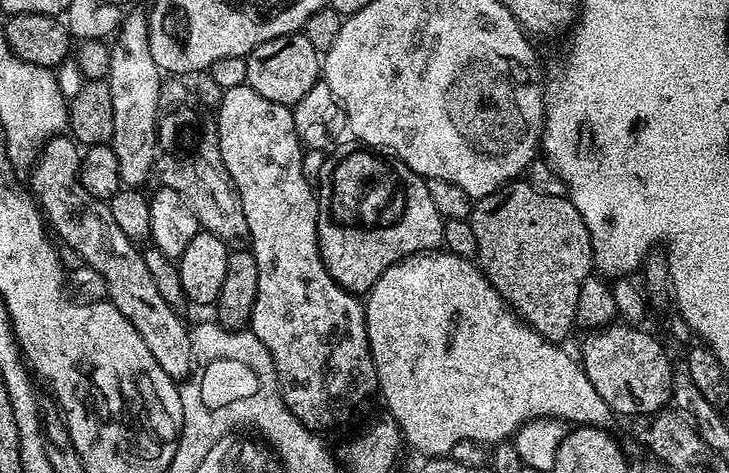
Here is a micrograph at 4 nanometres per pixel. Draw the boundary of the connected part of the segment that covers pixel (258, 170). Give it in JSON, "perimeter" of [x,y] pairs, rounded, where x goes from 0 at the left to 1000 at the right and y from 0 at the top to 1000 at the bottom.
{"perimeter":[[[336,175],[332,182],[307,188],[307,203],[302,209],[300,222],[295,230],[294,252],[296,256],[296,281],[299,283],[299,309],[305,326],[305,342],[316,368],[318,389],[324,395],[324,408],[332,427],[332,452],[337,452],[337,478],[340,480],[339,505],[346,507],[343,529],[354,554],[354,622],[348,630],[343,700],[357,717],[359,732],[365,732],[365,740],[370,740],[370,757],[379,776],[379,805],[398,873],[403,875],[403,884],[417,905],[422,905],[435,918],[446,918],[444,913],[453,911],[454,905],[466,905],[471,896],[480,894],[492,875],[494,860],[510,835],[513,839],[517,835],[521,818],[516,797],[513,757],[508,748],[502,689],[499,687],[499,645],[492,624],[476,617],[468,600],[458,596],[458,588],[453,588],[447,562],[439,550],[439,522],[436,520],[436,436],[439,425],[429,383],[422,381],[416,366],[418,315],[414,311],[409,283],[403,275],[401,228],[392,220],[370,216],[370,207],[359,207],[359,199],[354,199]]]}

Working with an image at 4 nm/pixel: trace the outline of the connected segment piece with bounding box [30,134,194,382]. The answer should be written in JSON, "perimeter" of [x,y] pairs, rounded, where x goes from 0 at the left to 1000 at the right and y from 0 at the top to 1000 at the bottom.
{"perimeter":[[[97,285],[71,290],[58,307],[43,349],[43,404],[80,507],[82,497],[81,514],[100,524],[117,560],[126,564],[144,590],[147,632],[176,674],[178,689],[195,706],[195,723],[200,723],[206,748],[211,748],[211,765],[228,782],[233,801],[251,808],[263,786],[266,767],[259,687],[252,687],[247,679],[247,660],[222,630],[196,554],[196,531],[173,495],[167,495],[152,461],[147,429],[125,414],[110,389],[111,328],[111,307]]]}

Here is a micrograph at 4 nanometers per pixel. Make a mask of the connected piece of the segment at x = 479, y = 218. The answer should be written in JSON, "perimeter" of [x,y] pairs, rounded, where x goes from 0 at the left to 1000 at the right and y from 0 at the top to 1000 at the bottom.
{"perimeter":[[[709,376],[657,416],[649,429],[645,471],[653,505],[656,564],[678,605],[678,613],[683,613],[697,649],[720,685],[743,706],[743,715],[774,723],[790,685],[793,613],[798,613],[798,596],[815,575],[812,499],[804,469],[798,469],[798,452],[793,452],[783,423],[772,414],[738,410],[733,393]]]}

